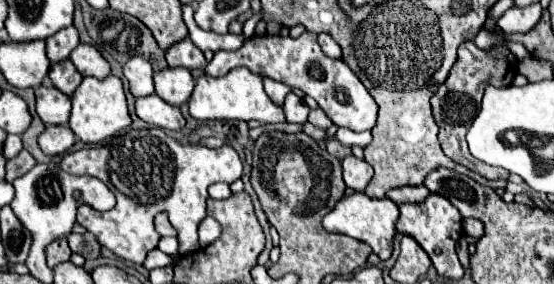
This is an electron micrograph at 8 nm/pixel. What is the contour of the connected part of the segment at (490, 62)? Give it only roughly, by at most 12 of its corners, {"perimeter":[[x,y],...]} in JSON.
{"perimeter":[[459,45],[431,97],[447,157],[487,179],[499,167],[471,157],[465,133],[485,85],[507,87],[517,59],[505,45]]}

